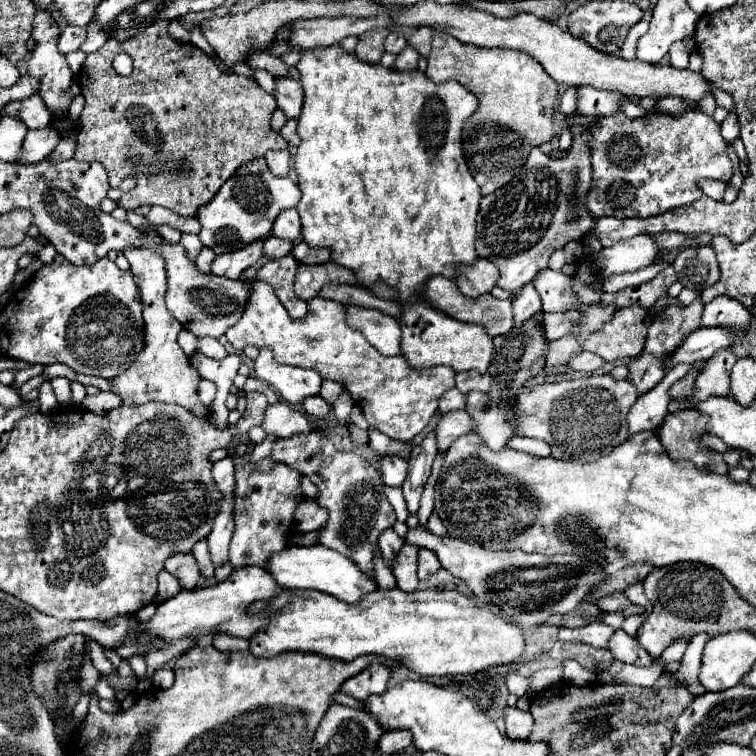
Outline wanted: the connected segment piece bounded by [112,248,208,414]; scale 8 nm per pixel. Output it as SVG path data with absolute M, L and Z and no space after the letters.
M146 248L124 250L124 256L130 262L130 270L134 274L134 280L136 280L138 290L140 290L140 298L144 302L146 346L142 350L142 358L138 358L138 362L134 366L130 366L130 370L112 378L114 392L126 404L146 404L146 402L158 400L158 402L170 402L170 404L174 402L174 404L190 410L192 414L206 414L208 410L198 400L200 374L190 364L190 358L184 354L184 350L176 342L176 336L182 330L182 326L168 312L168 308L164 304L166 268L164 268L162 258L158 258L158 254L154 254L152 250L146 250Z

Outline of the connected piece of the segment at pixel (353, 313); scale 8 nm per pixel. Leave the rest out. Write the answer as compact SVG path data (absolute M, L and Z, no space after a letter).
M346 306L348 324L362 330L366 340L384 356L402 356L400 322L378 310L364 310L356 306Z

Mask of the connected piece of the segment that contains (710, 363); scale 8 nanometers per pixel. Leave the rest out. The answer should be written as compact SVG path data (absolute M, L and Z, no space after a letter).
M721 348L704 362L694 384L694 398L726 396L730 392L730 370L736 363L736 354L730 348Z

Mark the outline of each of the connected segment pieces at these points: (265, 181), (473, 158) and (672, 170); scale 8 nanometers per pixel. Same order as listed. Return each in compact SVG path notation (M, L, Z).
M264 158L258 162L250 162L236 170L236 174L222 184L218 194L204 206L198 208L198 222L200 222L200 240L204 246L212 248L216 254L234 252L242 246L266 238L272 234L274 218L286 210L294 208L300 200L300 188L290 178L274 178L266 170Z
M434 32L426 76L434 82L454 80L478 98L480 106L462 130L462 144L470 174L482 182L482 196L508 184L526 164L530 150L550 142L558 132L554 122L558 86L534 58L520 50L480 48Z
M692 110L684 118L672 118L662 114L652 114L646 118L628 118L624 114L614 114L606 118L598 118L592 132L592 188L588 192L588 210L600 216L616 216L616 218L648 218L662 214L666 210L678 206L690 206L692 202L702 198L702 190L698 186L700 178L716 178L728 182L732 178L732 162L726 154L726 142L720 134L720 124L700 112Z

